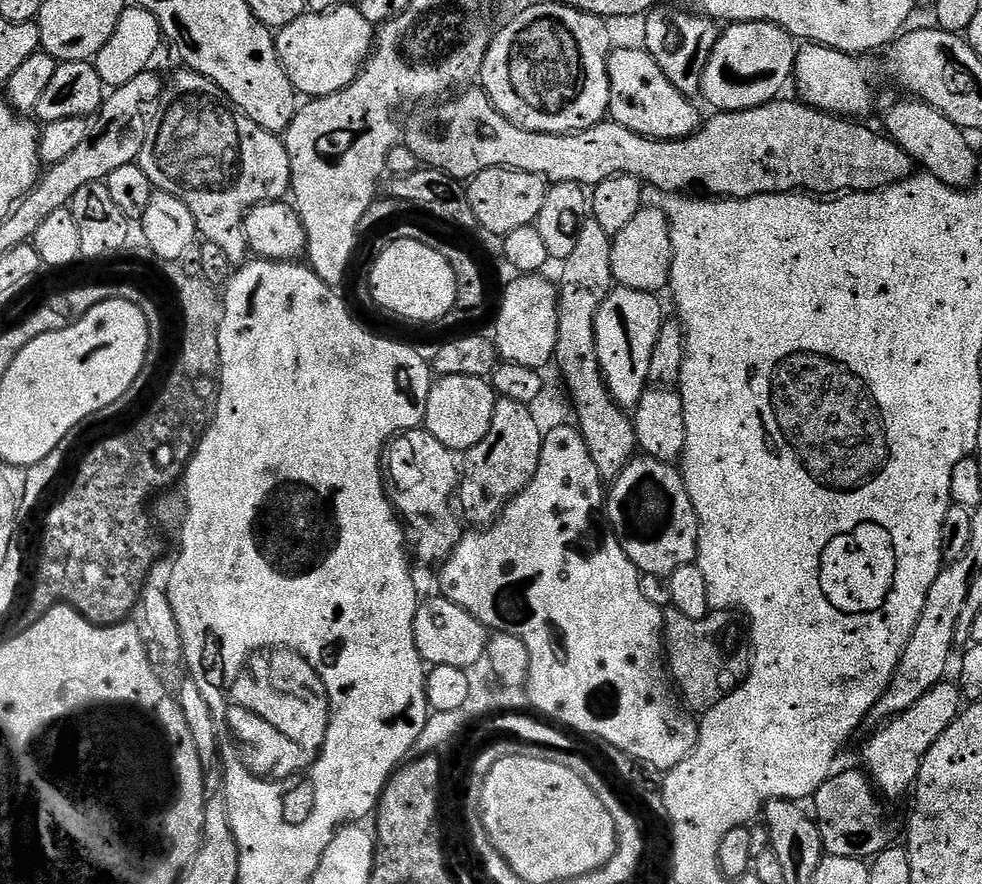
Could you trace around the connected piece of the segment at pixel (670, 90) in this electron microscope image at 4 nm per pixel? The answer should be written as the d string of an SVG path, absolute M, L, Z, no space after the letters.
M613 47L608 55L608 74L612 91L608 111L611 119L626 126L626 130L634 130L634 134L649 136L652 140L681 140L693 136L700 127L702 115L692 105L695 103L662 74L662 66L643 47Z

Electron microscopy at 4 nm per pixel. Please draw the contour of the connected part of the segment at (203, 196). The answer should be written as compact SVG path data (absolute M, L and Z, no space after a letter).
M180 66L169 80L163 81L159 106L160 121L153 132L143 133L138 148L140 168L146 170L146 178L150 178L153 189L166 194L180 192L178 202L183 202L186 210L194 214L196 231L209 245L216 241L214 236L210 238L210 234L220 234L220 245L215 250L222 250L232 266L245 263L250 256L244 233L244 220L249 210L259 204L283 201L292 186L290 158L283 139L277 133L262 130L258 122L234 107L213 80L187 66Z

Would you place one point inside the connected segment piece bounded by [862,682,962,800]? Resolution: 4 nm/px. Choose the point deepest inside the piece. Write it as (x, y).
(893, 756)

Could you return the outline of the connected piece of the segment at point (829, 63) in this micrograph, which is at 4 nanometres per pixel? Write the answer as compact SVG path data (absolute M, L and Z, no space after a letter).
M805 43L797 51L794 69L794 88L796 84L799 99L834 116L864 118L872 108L872 72L860 60L863 59L856 54Z

